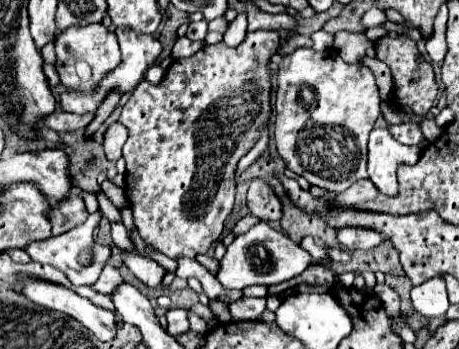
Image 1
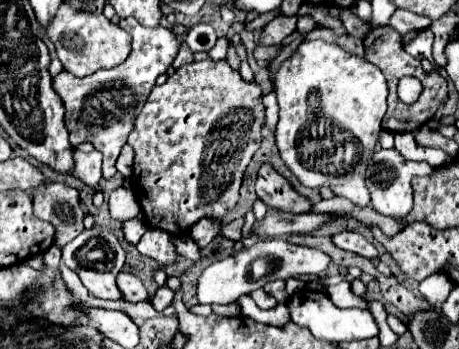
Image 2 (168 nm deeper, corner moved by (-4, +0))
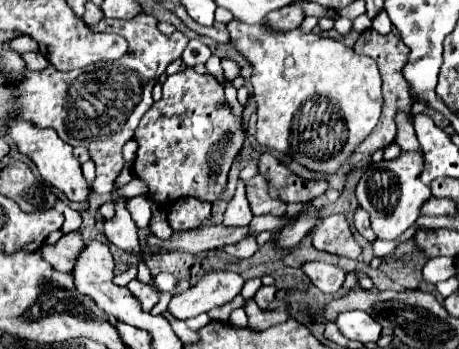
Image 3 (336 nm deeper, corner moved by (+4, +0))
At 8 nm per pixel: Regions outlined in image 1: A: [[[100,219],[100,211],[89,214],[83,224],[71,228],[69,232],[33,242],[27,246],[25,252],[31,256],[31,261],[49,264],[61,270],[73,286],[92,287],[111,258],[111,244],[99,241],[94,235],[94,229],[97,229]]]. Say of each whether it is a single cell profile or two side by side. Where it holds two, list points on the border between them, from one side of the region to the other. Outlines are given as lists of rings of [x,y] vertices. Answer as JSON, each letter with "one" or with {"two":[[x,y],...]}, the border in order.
{"A":"one"}

